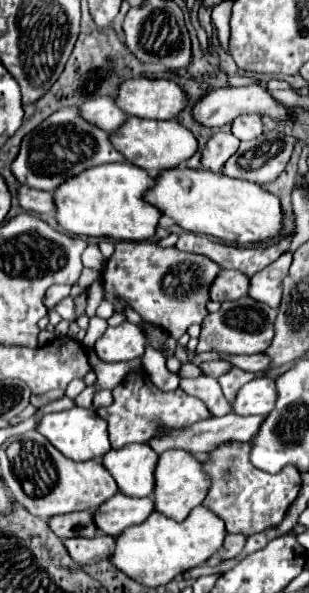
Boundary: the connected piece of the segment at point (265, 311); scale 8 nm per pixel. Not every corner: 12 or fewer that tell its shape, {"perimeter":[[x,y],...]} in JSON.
{"perimeter":[[250,296],[202,322],[198,352],[260,354],[276,310]]}

